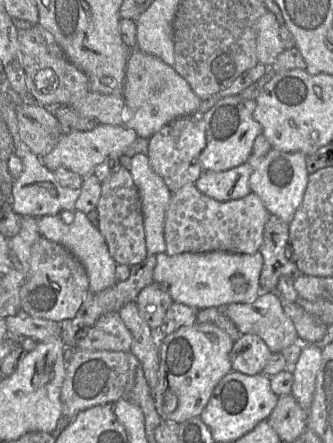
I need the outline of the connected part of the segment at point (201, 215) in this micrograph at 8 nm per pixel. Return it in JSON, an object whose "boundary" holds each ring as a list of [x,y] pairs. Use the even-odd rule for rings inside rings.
{"boundary":[[[188,183],[172,193],[165,213],[164,237],[169,256],[190,252],[225,251],[255,254],[263,243],[265,224],[271,215],[253,192],[238,200],[217,201]]]}

